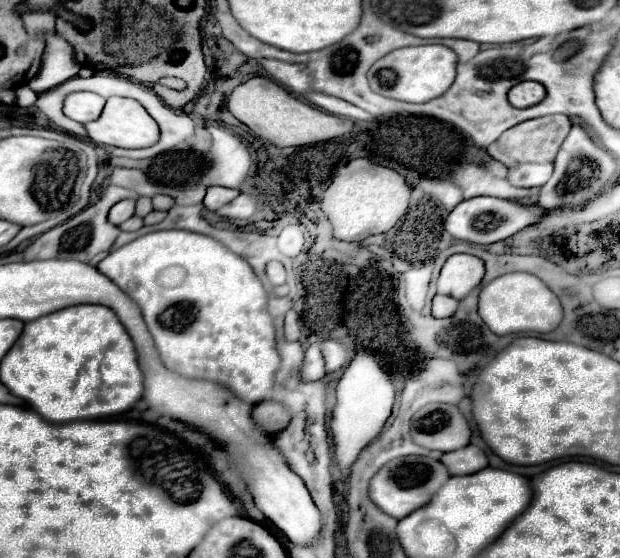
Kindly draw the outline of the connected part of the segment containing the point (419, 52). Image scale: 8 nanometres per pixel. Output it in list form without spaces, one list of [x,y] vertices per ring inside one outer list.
[[[441,44],[399,48],[377,60],[367,72],[367,78],[371,90],[381,96],[403,100],[403,102],[429,102],[433,98],[443,96],[451,88],[457,76],[457,62],[459,62],[457,54]]]

